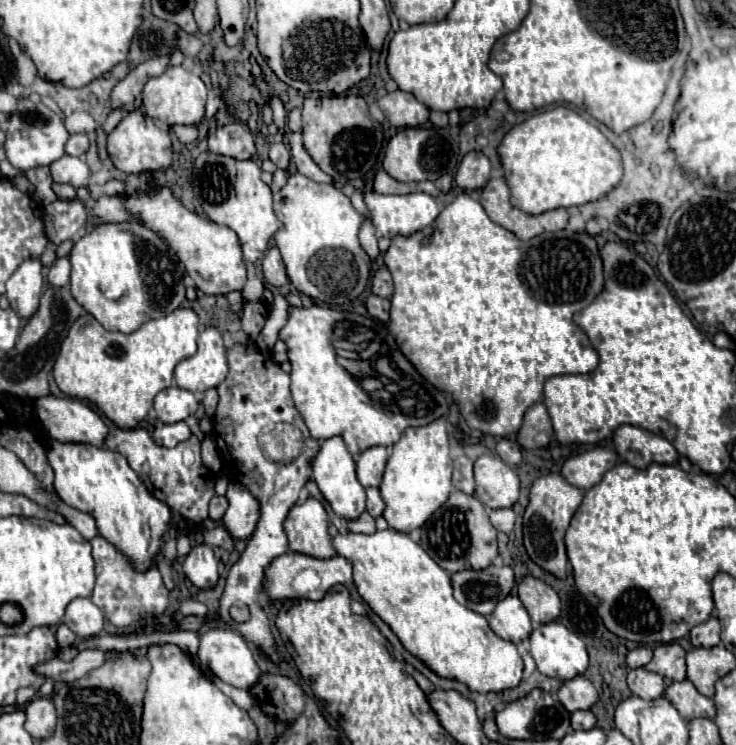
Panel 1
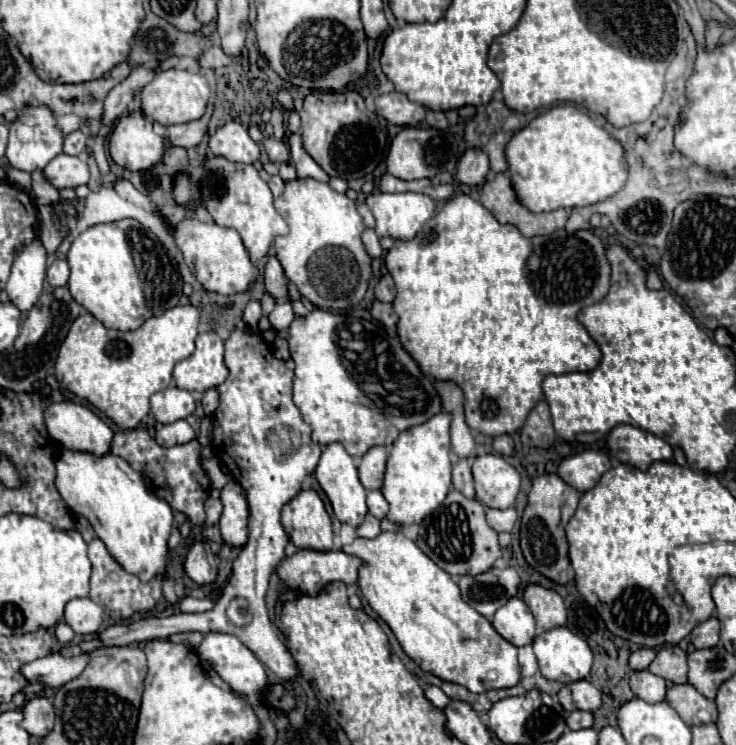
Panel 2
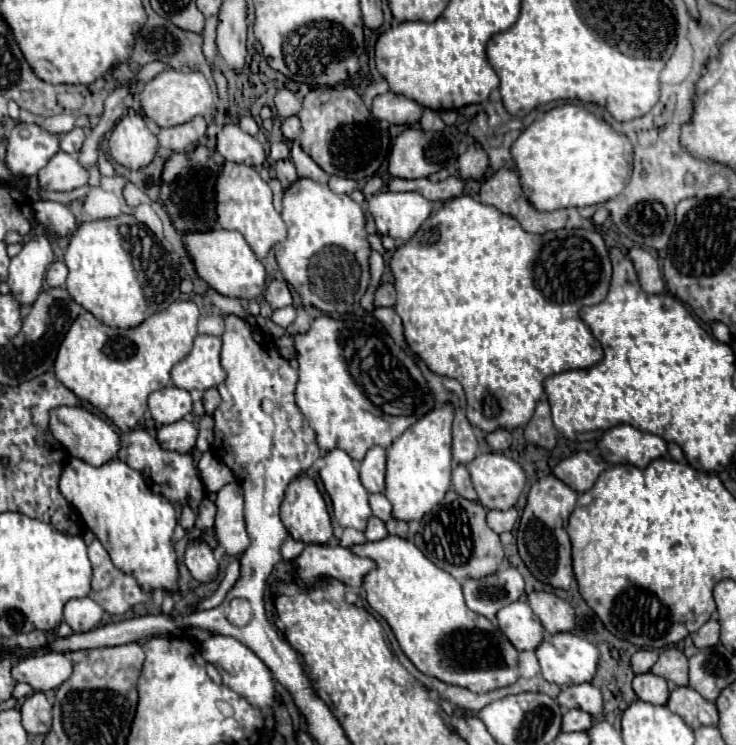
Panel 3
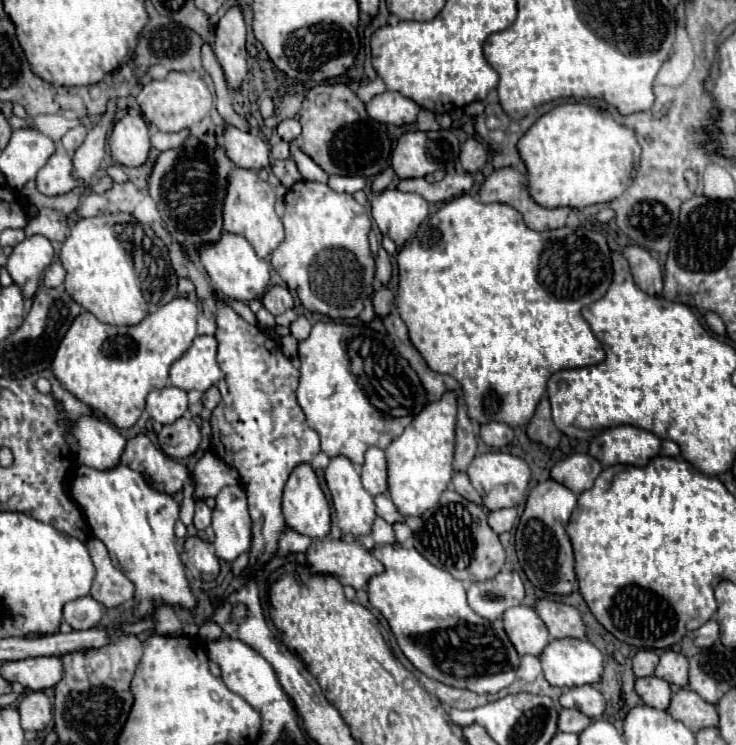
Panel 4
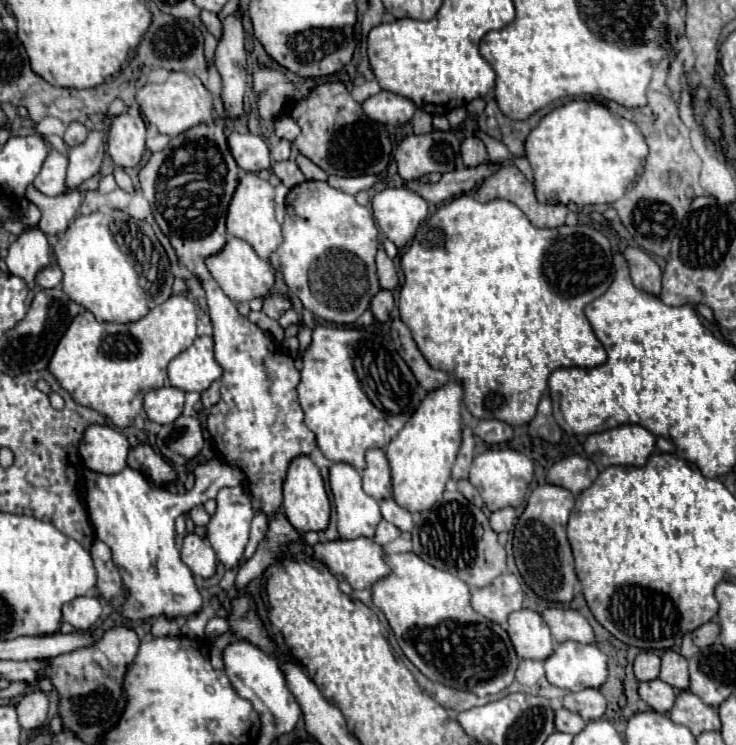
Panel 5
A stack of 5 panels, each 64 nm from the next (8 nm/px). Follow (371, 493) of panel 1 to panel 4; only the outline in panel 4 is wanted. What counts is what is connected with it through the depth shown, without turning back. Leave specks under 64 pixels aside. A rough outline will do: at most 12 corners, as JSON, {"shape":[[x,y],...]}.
{"shape":[[388,494],[376,496],[376,514],[390,524],[406,522]]}

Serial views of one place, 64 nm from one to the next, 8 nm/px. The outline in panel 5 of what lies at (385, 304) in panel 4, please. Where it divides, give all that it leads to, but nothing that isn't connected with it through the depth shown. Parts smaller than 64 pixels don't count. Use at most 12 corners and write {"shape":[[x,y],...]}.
{"shape":[[380,290],[372,298],[376,322],[388,322],[394,296],[390,290]]}

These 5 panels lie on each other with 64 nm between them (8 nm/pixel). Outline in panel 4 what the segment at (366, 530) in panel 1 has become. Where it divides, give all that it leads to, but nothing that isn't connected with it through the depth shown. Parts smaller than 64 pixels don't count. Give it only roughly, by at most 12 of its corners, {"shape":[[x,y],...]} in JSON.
{"shape":[[376,518],[370,536],[378,546],[392,544],[392,524]]}

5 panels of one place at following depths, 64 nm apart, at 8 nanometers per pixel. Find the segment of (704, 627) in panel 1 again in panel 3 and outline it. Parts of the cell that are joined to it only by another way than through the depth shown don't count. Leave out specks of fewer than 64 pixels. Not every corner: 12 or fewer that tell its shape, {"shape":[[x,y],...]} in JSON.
{"shape":[[708,620],[692,634],[696,648],[708,648],[718,642],[718,620]]}

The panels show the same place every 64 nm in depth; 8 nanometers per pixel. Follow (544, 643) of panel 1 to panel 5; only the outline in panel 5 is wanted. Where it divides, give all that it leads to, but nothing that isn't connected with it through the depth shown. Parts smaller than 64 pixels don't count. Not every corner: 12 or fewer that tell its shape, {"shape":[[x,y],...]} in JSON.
{"shape":[[558,644],[548,682],[570,692],[600,688],[608,658],[594,644]]}

